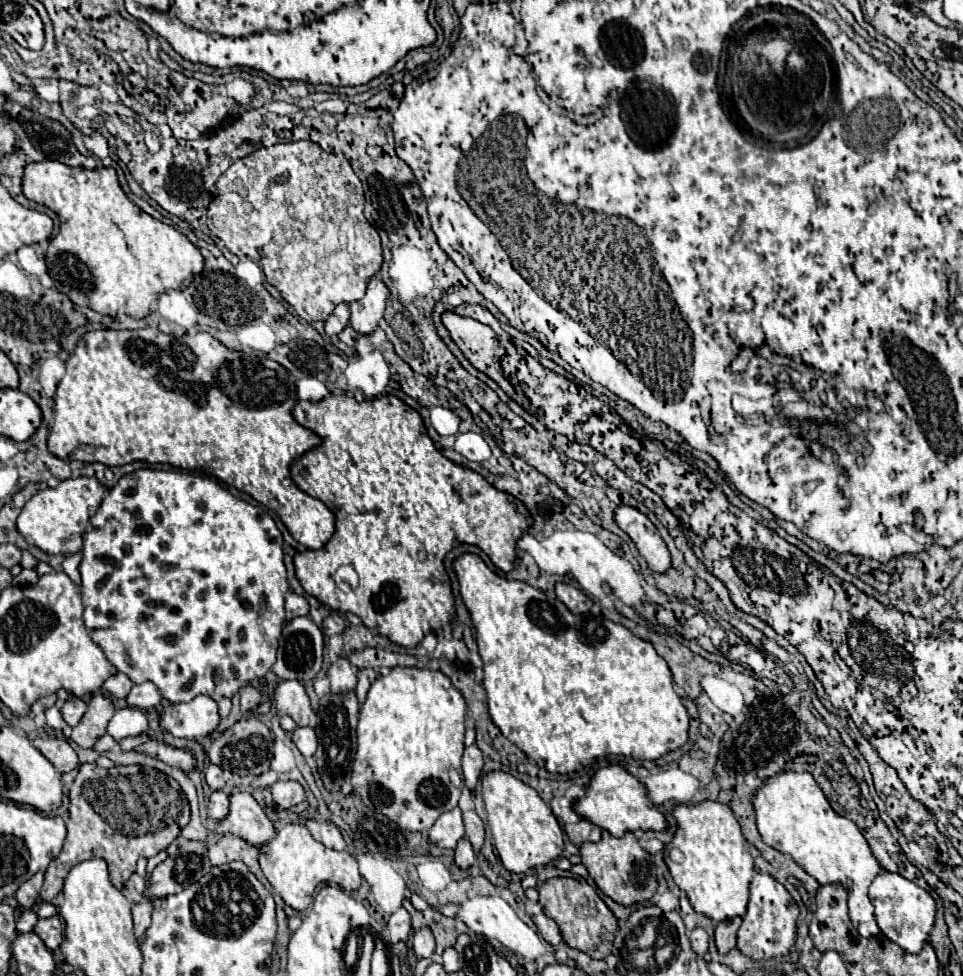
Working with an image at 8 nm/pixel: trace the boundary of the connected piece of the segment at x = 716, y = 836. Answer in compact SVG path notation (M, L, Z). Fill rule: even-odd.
M702 801L696 805L680 803L672 817L676 831L664 847L664 861L674 877L674 883L688 895L690 905L714 921L724 921L746 913L748 885L754 875L754 861L748 853L748 843L740 831L732 809L718 801Z

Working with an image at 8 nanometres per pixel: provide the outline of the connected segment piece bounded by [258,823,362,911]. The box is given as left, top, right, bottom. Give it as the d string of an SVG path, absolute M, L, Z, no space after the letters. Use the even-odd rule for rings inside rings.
M284 825L276 831L274 839L270 839L264 847L260 847L258 855L260 867L274 887L274 891L284 899L284 903L296 911L306 911L312 903L312 895L316 885L320 883L336 883L346 891L356 891L362 883L358 873L358 863L348 851L334 851L316 841L306 825Z

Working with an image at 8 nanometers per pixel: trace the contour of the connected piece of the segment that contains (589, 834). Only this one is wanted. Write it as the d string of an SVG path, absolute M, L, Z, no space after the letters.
M580 819L578 823L572 823L572 825L564 825L564 831L568 833L570 841L572 841L576 847L580 847L580 845L586 843L586 841L598 843L598 841L600 841L600 835L602 835L600 827L592 825L592 823L586 821L586 819Z

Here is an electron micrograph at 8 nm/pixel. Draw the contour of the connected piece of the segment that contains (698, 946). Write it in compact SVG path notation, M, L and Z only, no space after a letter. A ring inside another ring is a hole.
M694 927L692 933L690 933L690 943L692 943L692 949L698 953L698 955L704 955L708 951L708 935L702 927Z

